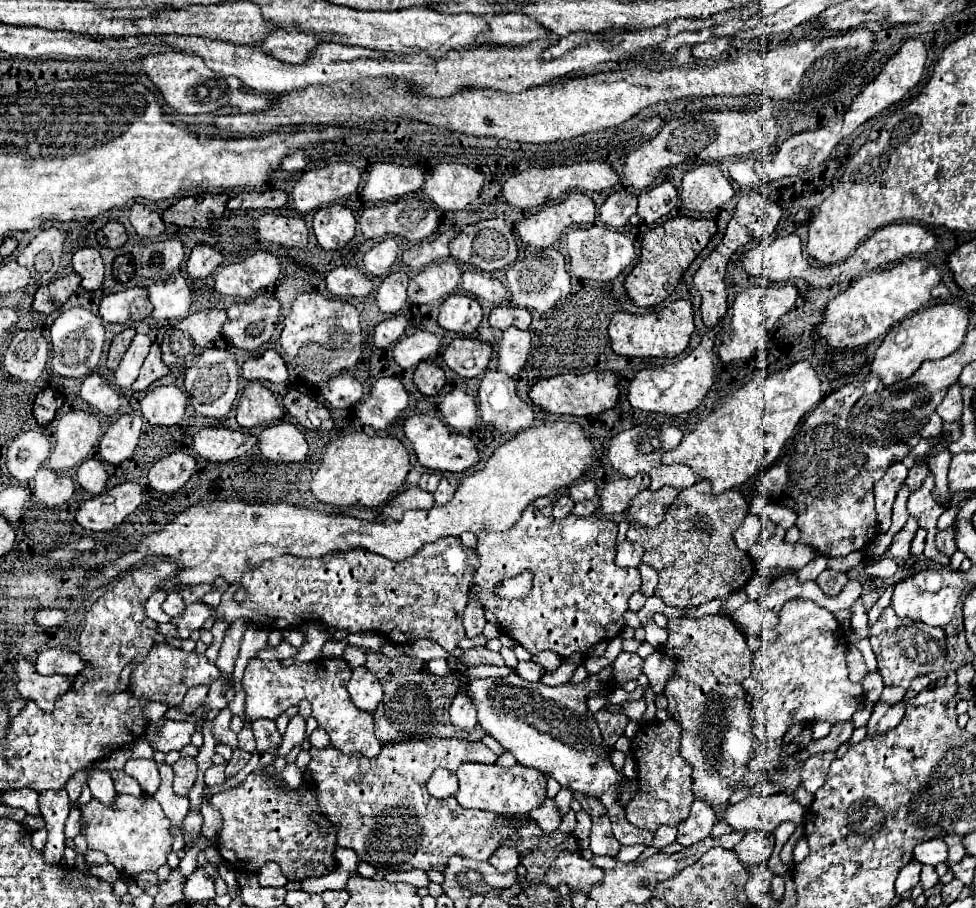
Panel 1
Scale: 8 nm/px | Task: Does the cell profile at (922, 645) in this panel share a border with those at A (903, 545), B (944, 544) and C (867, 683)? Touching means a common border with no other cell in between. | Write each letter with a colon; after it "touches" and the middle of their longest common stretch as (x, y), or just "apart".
A: apart
B: apart
C: touches (881, 677)

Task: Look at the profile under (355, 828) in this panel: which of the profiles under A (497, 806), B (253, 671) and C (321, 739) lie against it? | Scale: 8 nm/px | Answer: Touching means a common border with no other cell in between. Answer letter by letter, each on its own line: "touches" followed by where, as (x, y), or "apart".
A: touches (480, 809)
B: touches (357, 753)
C: touches (320, 748)

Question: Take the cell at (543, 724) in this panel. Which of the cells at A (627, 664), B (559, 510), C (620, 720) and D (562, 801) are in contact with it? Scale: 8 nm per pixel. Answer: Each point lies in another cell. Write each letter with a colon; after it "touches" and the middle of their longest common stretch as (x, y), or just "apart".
A: touches (612, 675)
B: apart
C: touches (600, 733)
D: touches (567, 788)

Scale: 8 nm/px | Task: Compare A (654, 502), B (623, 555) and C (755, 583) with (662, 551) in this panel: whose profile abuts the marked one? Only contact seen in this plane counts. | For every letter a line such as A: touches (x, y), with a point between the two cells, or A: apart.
A: touches (663, 515)
B: touches (640, 545)
C: touches (747, 581)

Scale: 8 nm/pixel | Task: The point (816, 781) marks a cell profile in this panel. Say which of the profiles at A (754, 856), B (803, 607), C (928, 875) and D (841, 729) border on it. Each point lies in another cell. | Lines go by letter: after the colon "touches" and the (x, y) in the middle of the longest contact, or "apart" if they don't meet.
A: apart
B: touches (800, 774)
C: apart
D: touches (818, 752)

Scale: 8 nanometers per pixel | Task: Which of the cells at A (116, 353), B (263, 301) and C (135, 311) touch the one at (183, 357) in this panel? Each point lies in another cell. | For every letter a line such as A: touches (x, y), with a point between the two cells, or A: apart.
A: apart
B: touches (223, 325)
C: apart

